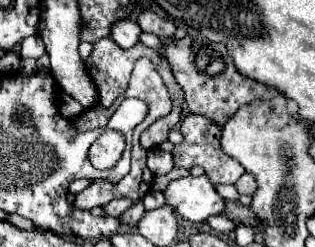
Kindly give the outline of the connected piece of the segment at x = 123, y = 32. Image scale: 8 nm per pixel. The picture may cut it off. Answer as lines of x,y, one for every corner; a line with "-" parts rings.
132,19
120,21
120,25
116,25
116,29
112,29
112,39
118,45
122,45
124,49
130,49
132,45
140,43
140,35
142,35
142,29

